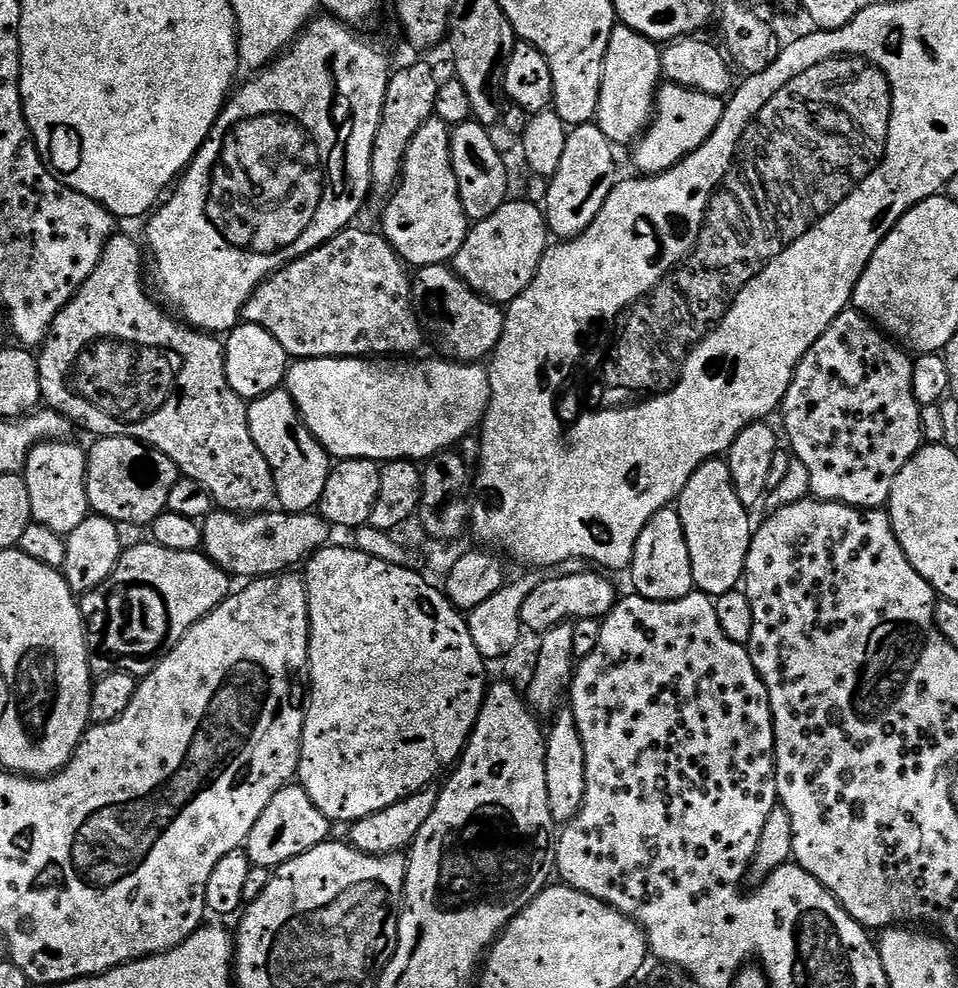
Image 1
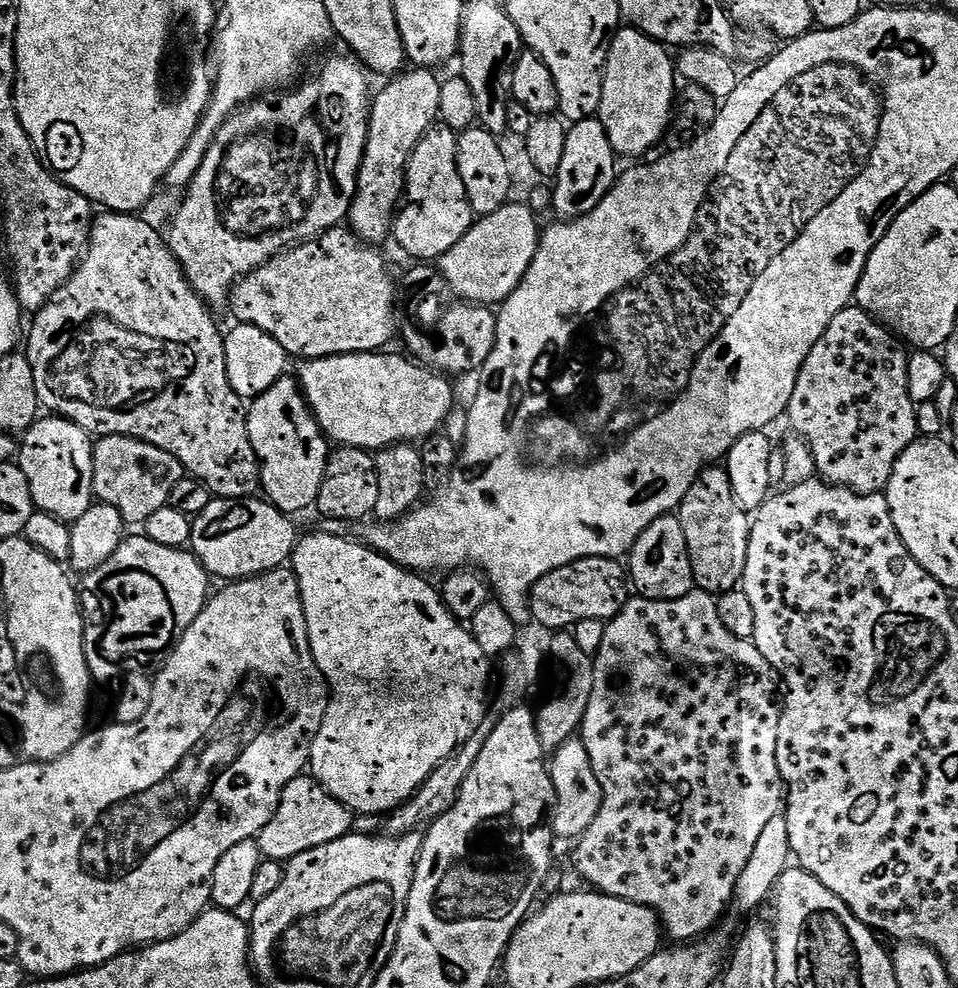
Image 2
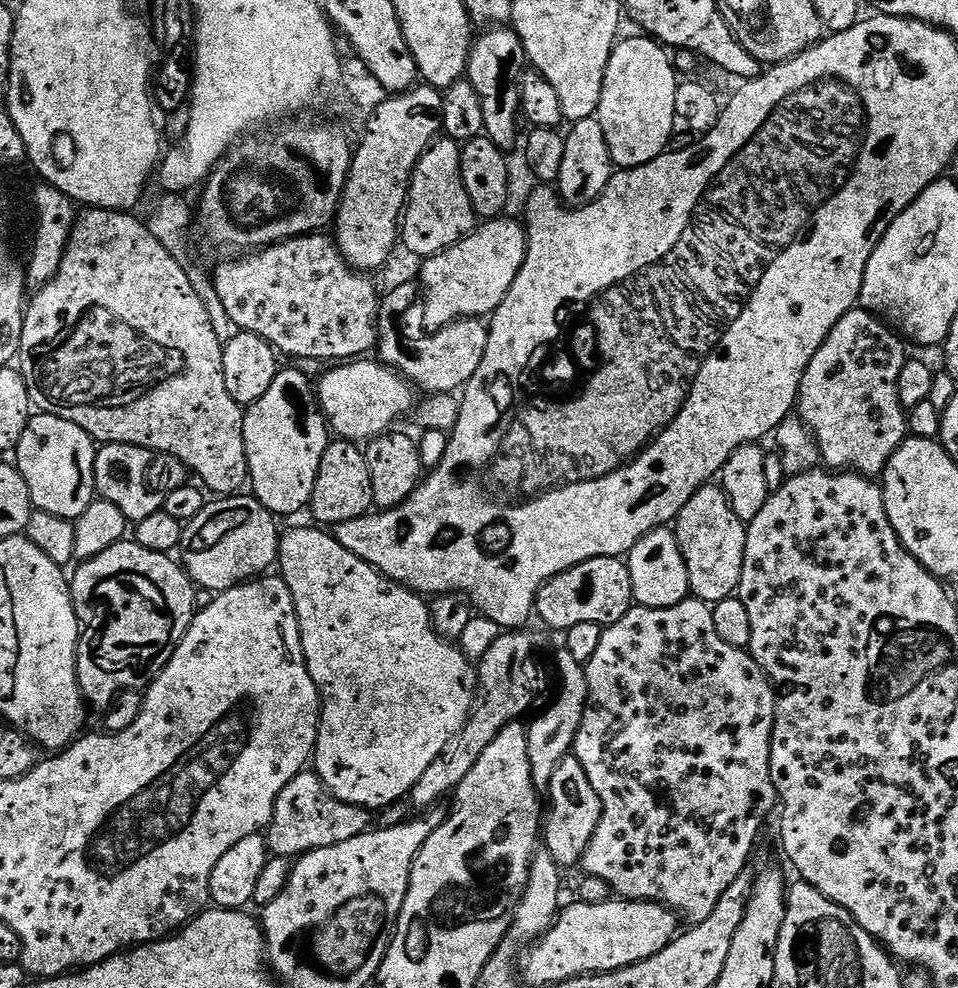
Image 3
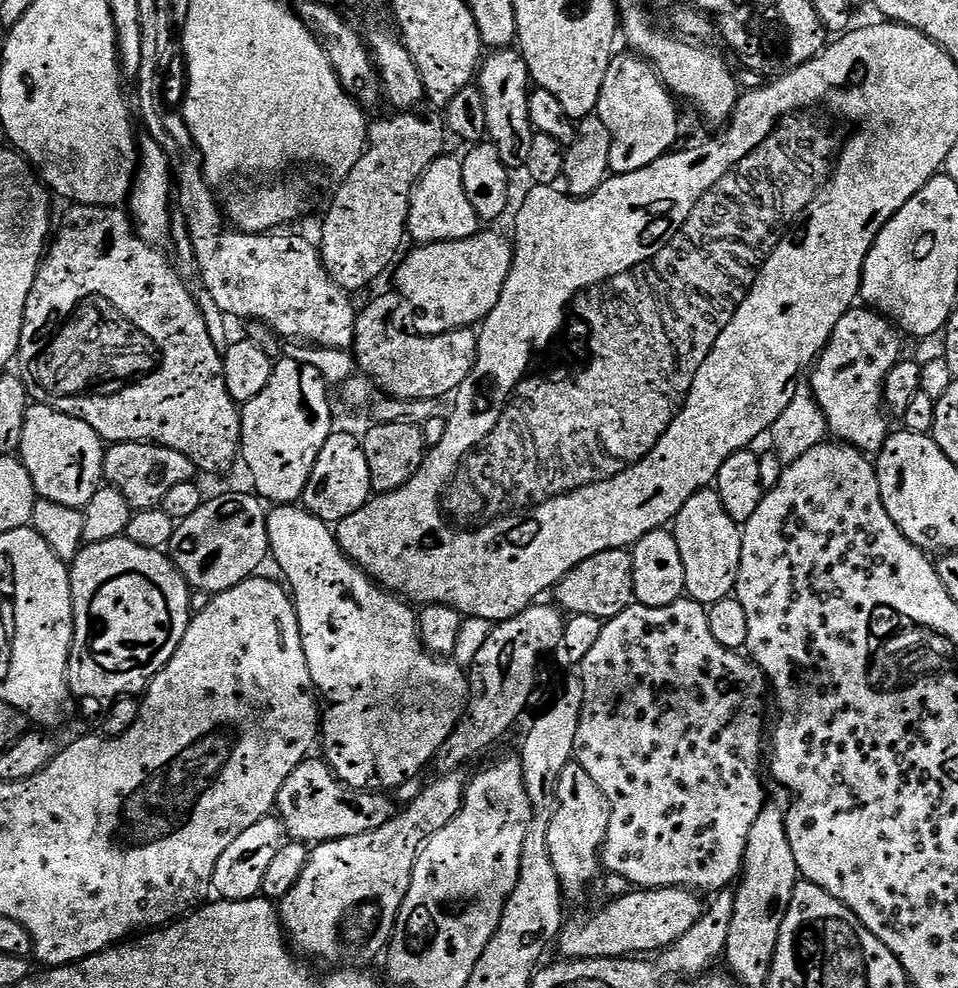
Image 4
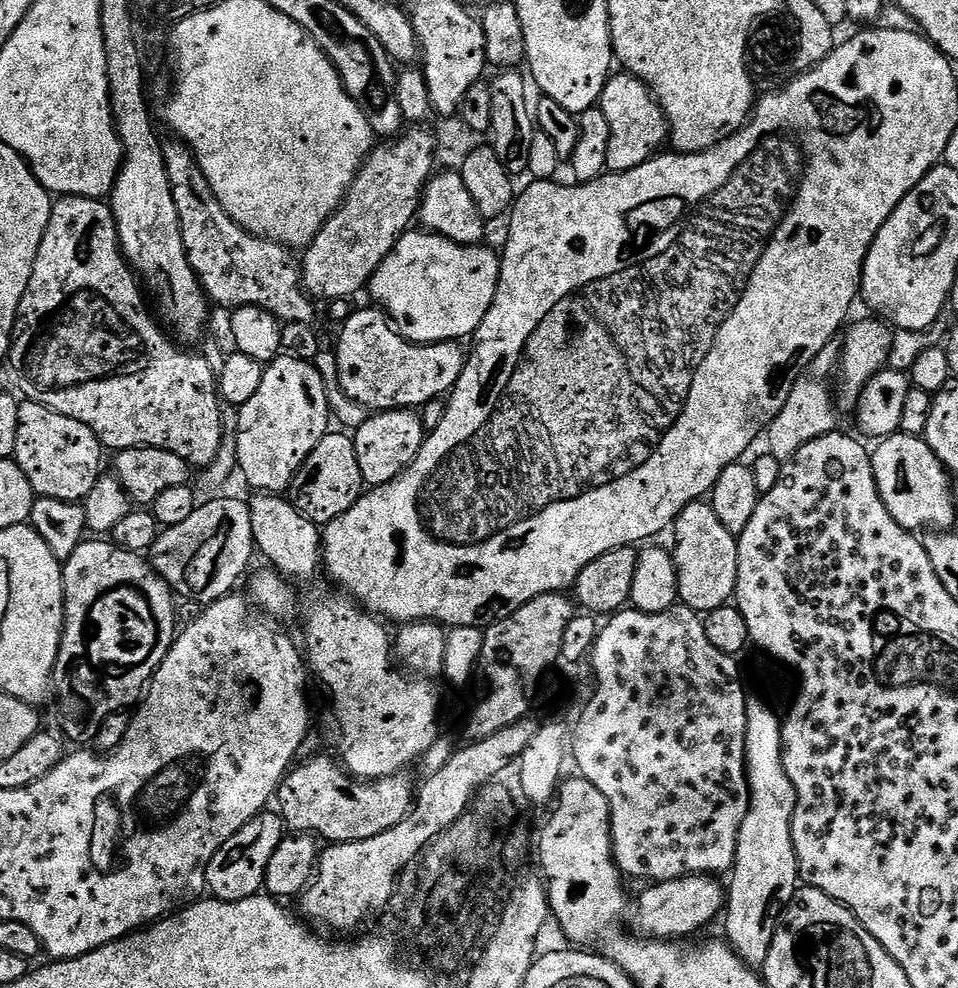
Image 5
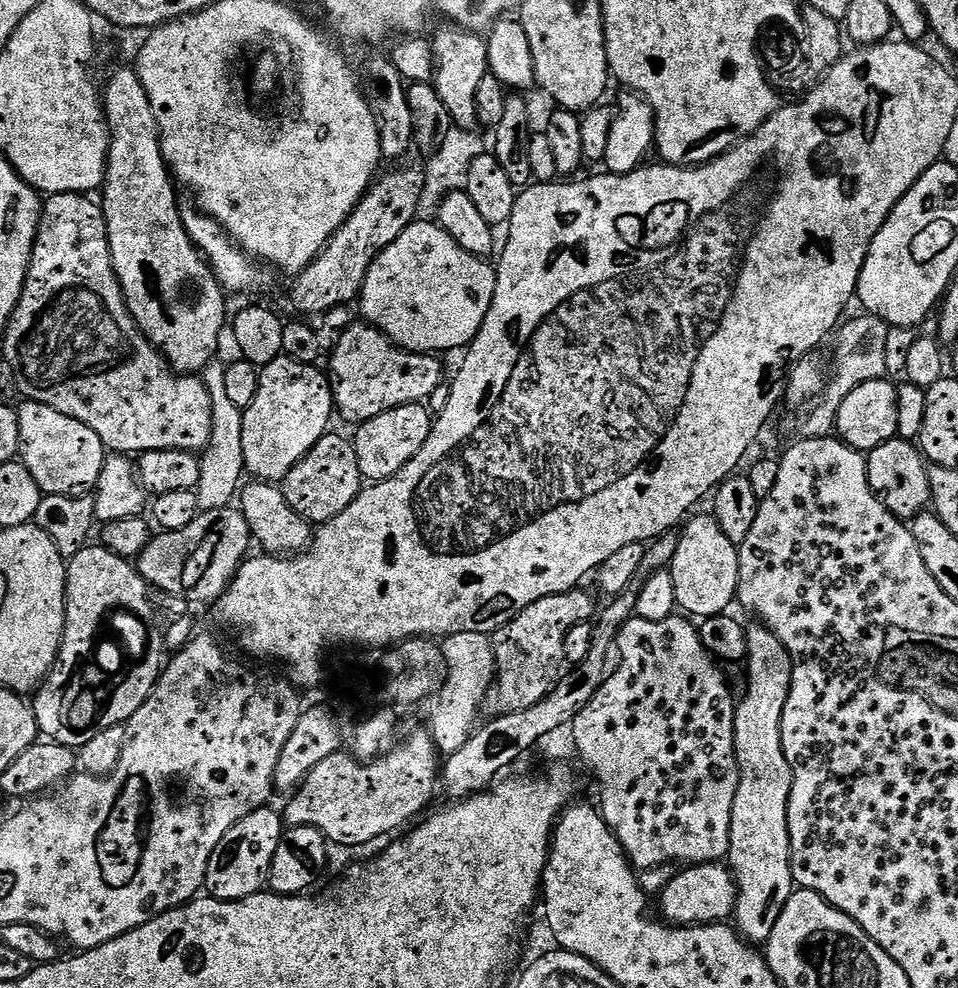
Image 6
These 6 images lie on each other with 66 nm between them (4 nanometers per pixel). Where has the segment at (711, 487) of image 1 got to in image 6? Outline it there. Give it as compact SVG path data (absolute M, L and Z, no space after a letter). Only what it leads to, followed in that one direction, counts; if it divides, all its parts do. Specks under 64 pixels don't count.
M715 515L695 516L678 532L678 550L674 550L670 565L674 578L674 598L677 609L689 617L719 616L727 613L728 607L736 600L736 587L740 581L740 553L738 545L722 534L722 526L718 526Z

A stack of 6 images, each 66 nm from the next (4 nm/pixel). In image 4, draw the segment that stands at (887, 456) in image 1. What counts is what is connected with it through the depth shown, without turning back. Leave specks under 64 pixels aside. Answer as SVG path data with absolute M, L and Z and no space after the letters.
M853 306L838 322L834 334L829 338L827 346L820 353L810 372L812 391L816 393L816 401L820 403L820 408L824 412L829 433L837 441L859 448L865 454L879 453L880 447L886 443L890 435L890 416L884 406L884 383L894 370L894 366L902 359L900 339L901 333L888 317L867 306Z

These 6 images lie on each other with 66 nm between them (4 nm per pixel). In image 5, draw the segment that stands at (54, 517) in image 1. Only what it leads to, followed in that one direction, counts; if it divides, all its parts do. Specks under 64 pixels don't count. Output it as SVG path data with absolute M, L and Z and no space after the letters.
M25 399L18 410L18 446L16 465L30 478L37 497L82 502L94 490L94 482L102 475L100 439L82 422L66 418L46 406Z

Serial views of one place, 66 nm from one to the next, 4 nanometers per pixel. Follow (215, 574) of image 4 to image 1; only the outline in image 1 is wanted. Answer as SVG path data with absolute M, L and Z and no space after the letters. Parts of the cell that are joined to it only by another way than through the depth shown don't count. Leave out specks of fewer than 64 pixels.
M214 510L202 524L203 551L233 577L259 578L279 575L288 566L303 563L331 540L331 525L319 513L286 513L282 510L240 515Z

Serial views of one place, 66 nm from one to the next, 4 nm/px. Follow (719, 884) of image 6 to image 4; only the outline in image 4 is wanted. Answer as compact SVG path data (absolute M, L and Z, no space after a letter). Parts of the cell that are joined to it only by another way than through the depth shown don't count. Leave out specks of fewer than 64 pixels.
M646 888L628 890L625 896L608 904L597 916L569 919L560 929L560 956L570 960L610 960L632 958L637 954L659 953L699 922L701 897L686 888Z

